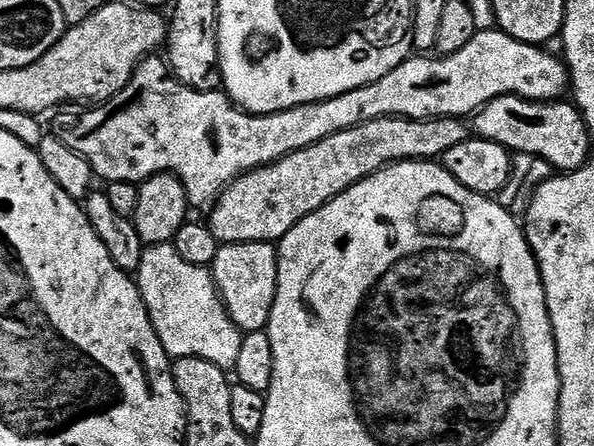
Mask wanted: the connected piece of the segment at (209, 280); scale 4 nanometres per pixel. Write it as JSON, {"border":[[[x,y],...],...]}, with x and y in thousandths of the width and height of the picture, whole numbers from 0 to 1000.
{"border":[[[293,545],[258,547],[242,563],[237,596],[231,612],[234,655],[247,688],[251,713],[264,740],[264,758],[271,758],[271,776],[278,776],[281,796],[290,803],[323,798],[345,803],[345,812],[359,812],[359,821],[377,830],[394,827],[399,800],[406,787],[411,747],[402,742],[382,704],[382,691],[362,648],[362,621],[354,601],[318,596],[305,570],[298,570]]]}

